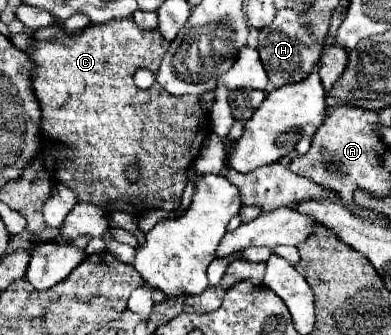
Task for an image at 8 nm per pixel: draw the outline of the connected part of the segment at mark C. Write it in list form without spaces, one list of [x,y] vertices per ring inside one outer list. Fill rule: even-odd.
[[[131,17],[113,19],[105,25],[87,25],[75,35],[61,31],[59,23],[37,29],[33,33],[33,45],[25,53],[35,63],[31,87],[43,113],[41,131],[45,133],[45,139],[57,145],[57,149],[53,149],[53,153],[57,153],[57,177],[71,177],[71,181],[65,185],[77,193],[81,203],[93,203],[97,207],[101,205],[105,213],[127,211],[131,215],[153,207],[163,211],[177,209],[187,185],[185,171],[199,151],[197,143],[185,143],[179,137],[207,137],[211,121],[199,107],[197,95],[173,97],[157,85],[147,91],[135,87],[135,71],[145,67],[151,73],[157,73],[167,47],[169,43],[157,35],[157,29],[143,31]],[[131,163],[139,167],[139,183],[129,183],[125,179],[125,167]]]

